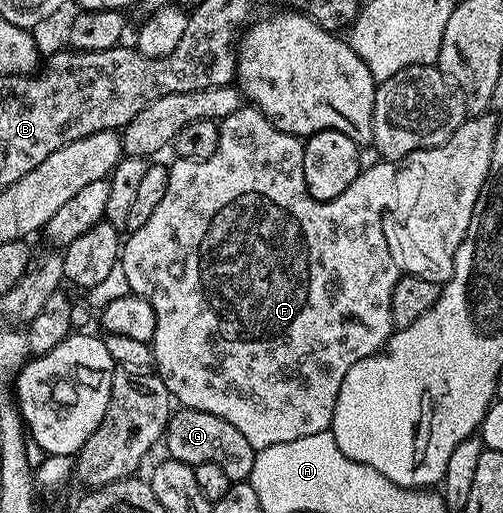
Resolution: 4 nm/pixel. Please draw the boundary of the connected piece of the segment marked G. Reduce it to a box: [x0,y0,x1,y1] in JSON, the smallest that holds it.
[165,407,257,482]

